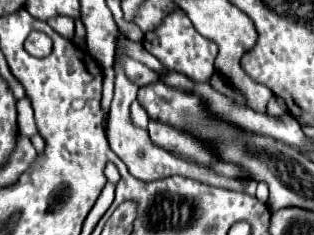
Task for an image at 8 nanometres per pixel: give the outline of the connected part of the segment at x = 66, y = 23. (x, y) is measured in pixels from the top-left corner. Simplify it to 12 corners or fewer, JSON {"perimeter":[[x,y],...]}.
{"perimeter":[[55,16],[47,24],[59,34],[73,34],[73,18]]}

